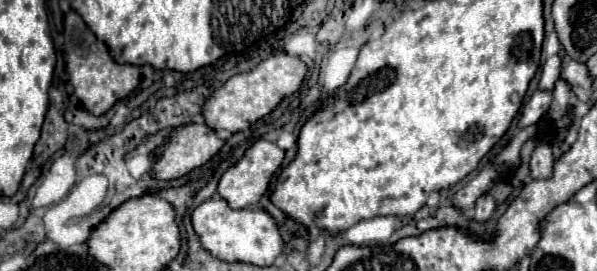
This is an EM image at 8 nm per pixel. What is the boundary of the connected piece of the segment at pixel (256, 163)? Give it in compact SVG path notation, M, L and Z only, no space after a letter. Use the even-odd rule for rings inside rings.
M258 139L252 143L252 147L246 149L246 153L242 155L242 159L238 163L230 165L224 171L224 175L218 181L216 191L232 209L244 209L248 205L256 205L260 201L260 197L268 191L270 177L278 171L282 161L284 161L284 151L278 145L274 145L266 139Z

